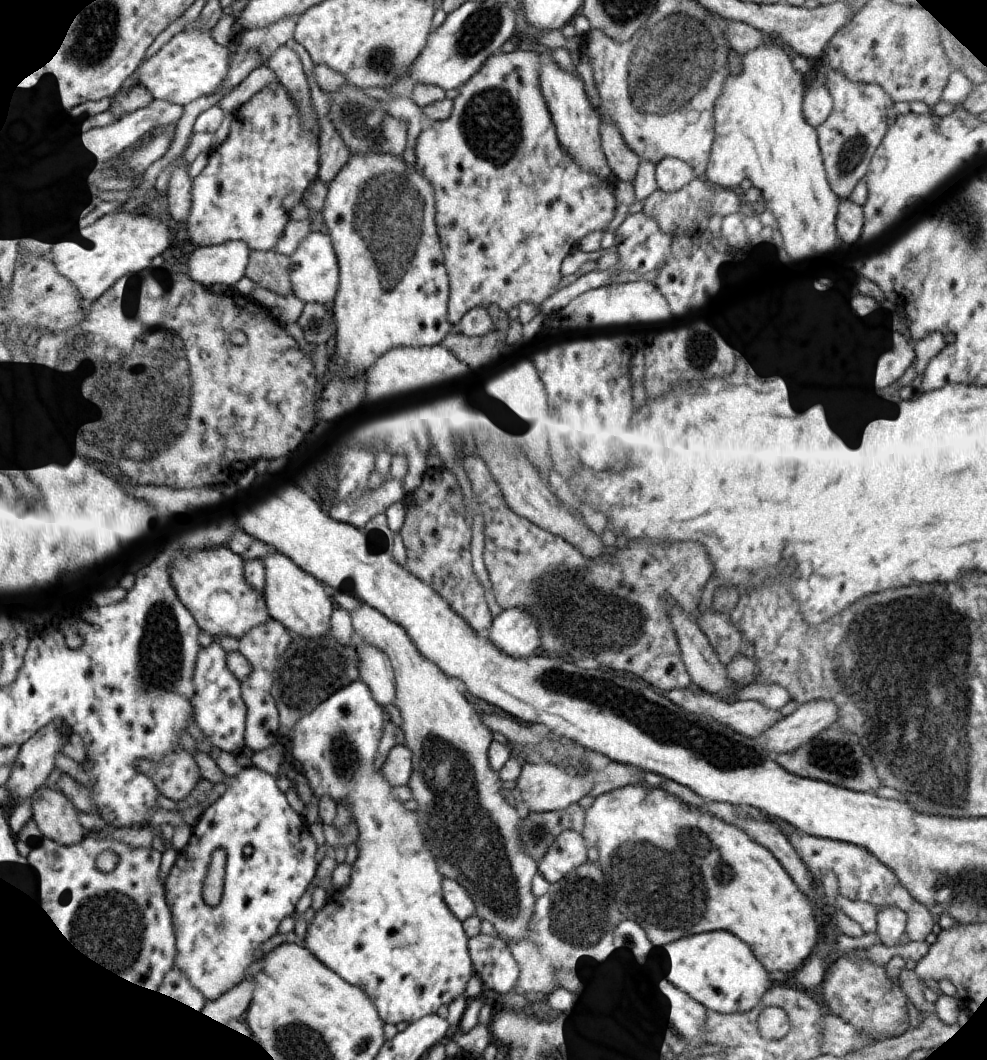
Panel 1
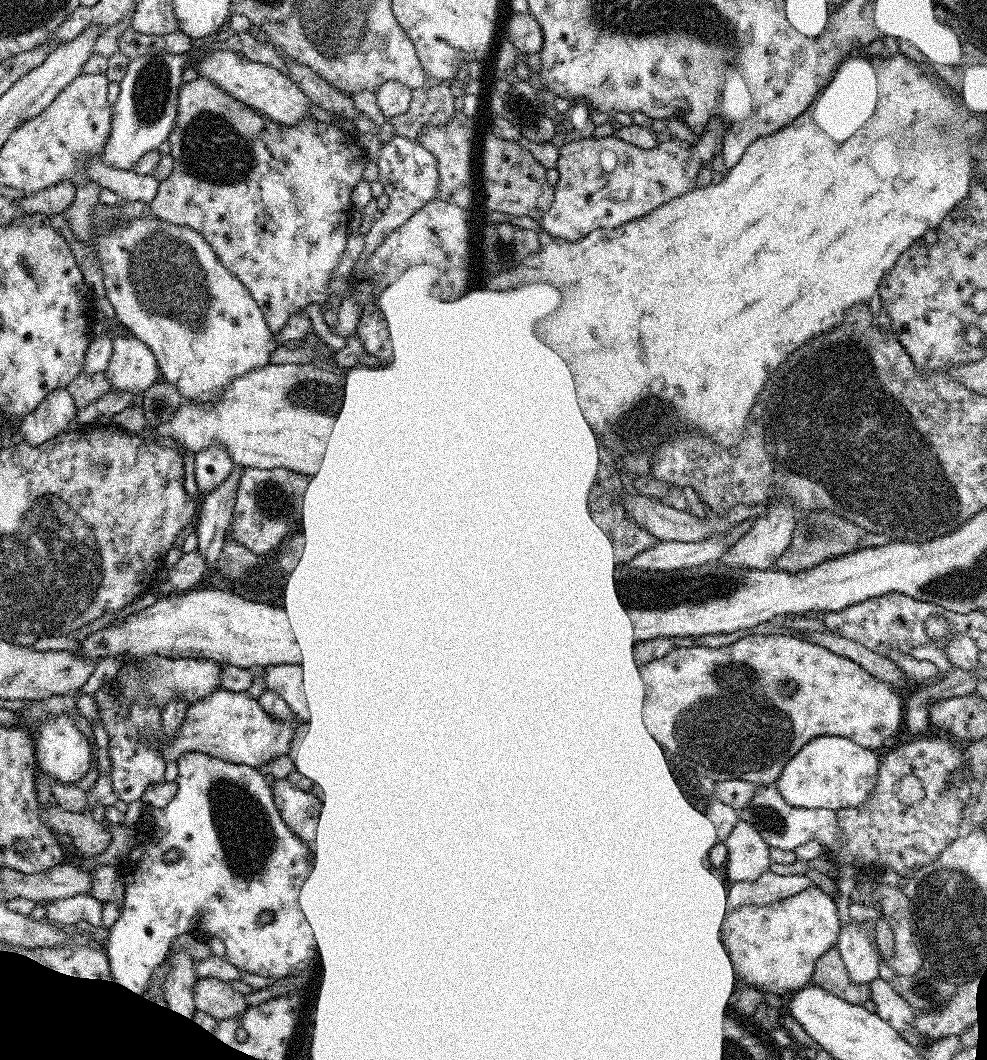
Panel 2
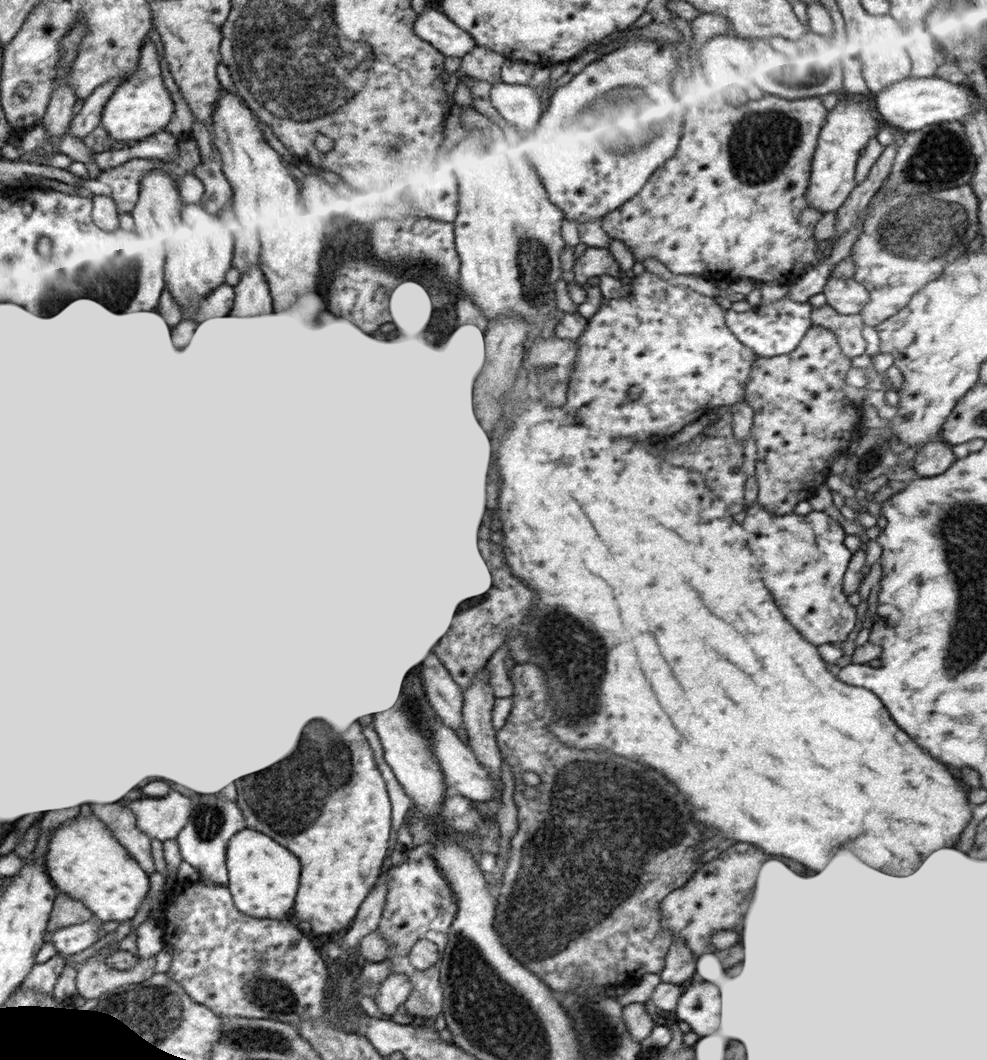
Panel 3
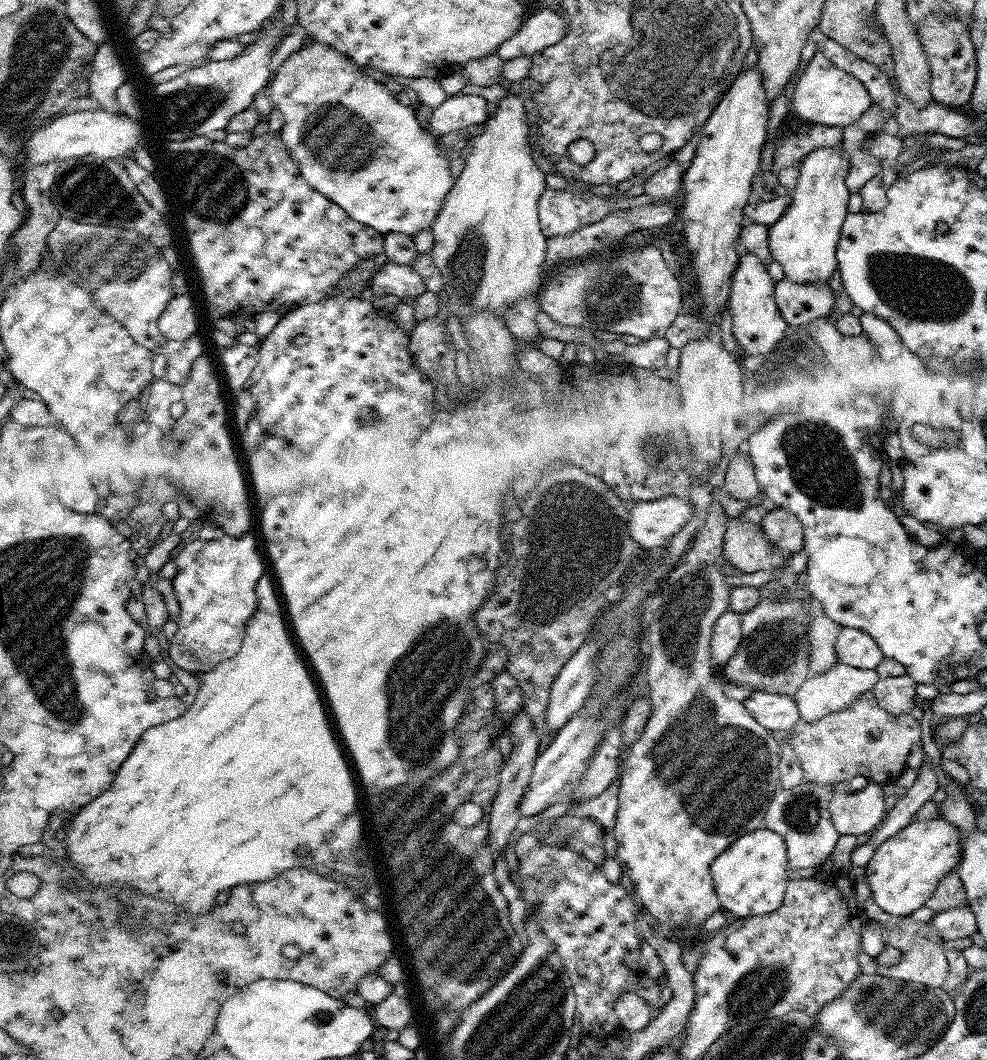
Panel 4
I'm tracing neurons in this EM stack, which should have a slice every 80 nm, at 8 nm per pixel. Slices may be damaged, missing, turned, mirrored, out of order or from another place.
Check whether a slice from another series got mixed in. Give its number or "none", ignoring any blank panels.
none

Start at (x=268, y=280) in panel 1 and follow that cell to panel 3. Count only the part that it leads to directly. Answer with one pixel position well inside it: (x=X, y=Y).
(x=482, y=64)

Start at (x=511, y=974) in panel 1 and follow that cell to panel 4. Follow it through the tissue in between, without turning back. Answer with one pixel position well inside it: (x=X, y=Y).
(x=897, y=695)

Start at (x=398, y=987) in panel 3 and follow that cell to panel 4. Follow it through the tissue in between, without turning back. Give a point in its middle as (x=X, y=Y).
(x=633, y=1013)

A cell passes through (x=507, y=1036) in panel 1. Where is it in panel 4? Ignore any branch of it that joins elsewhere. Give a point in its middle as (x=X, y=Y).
(x=902, y=873)

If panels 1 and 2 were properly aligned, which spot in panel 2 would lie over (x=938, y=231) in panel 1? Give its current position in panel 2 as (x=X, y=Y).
(x=668, y=33)

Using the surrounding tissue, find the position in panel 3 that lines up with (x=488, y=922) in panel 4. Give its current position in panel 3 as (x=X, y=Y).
(x=515, y=901)

